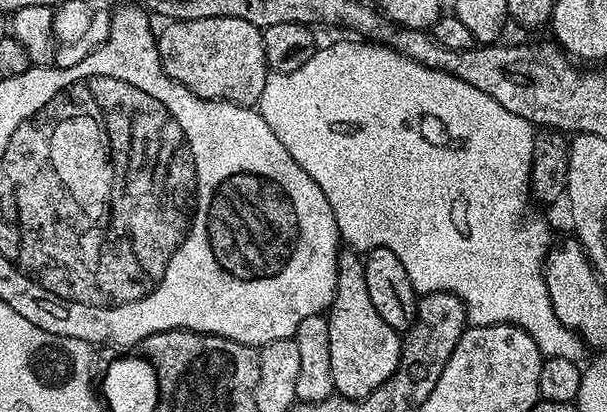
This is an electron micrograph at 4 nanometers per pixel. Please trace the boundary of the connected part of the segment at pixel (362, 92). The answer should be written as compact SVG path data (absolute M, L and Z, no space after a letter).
M361 39L353 40L357 41L337 41L334 45L327 46L326 49L318 48L311 55L311 59L307 59L307 63L303 63L303 67L299 67L290 73L270 72L259 102L261 117L267 123L267 127L271 127L271 131L275 131L275 139L279 139L279 143L283 143L283 147L287 147L287 151L291 151L291 159L295 159L295 163L299 163L299 167L303 167L303 171L307 171L307 175L311 175L311 179L315 179L315 183L319 183L319 191L323 191L323 195L327 195L327 203L331 203L331 211L335 215L335 223L337 224L340 240L344 244L346 241L349 244L346 246L353 251L368 251L370 249L386 249L387 251L391 251L391 255L395 255L395 259L399 259L399 263L403 263L403 271L407 271L407 279L411 279L411 283L418 294L452 293L465 305L466 318L473 325L517 325L521 329L526 329L531 335L531 339L535 339L542 358L554 357L555 359L571 359L572 361L580 362L582 360L581 356L587 352L587 346L572 329L566 329L564 323L555 315L555 311L551 307L551 295L547 291L545 263L551 252L551 244L549 245L549 225L541 217L525 217L525 212L528 211L529 205L531 206L529 172L531 171L531 159L533 158L534 126L530 125L527 119L523 119L519 115L507 111L507 107L503 107L503 103L495 103L495 99L491 99L491 95L487 95L483 91L471 87L471 83L463 83L463 79L452 77L451 74L444 73L438 69L423 67L419 63L412 61L411 58L405 57L402 53L397 53L394 49L384 47L379 43L366 43Z

